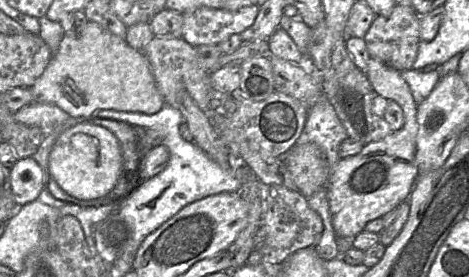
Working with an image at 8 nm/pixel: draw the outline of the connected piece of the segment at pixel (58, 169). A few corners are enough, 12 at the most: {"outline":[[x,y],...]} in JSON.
{"outline":[[82,122],[64,130],[49,174],[68,195],[107,195],[122,169],[119,140]]}

